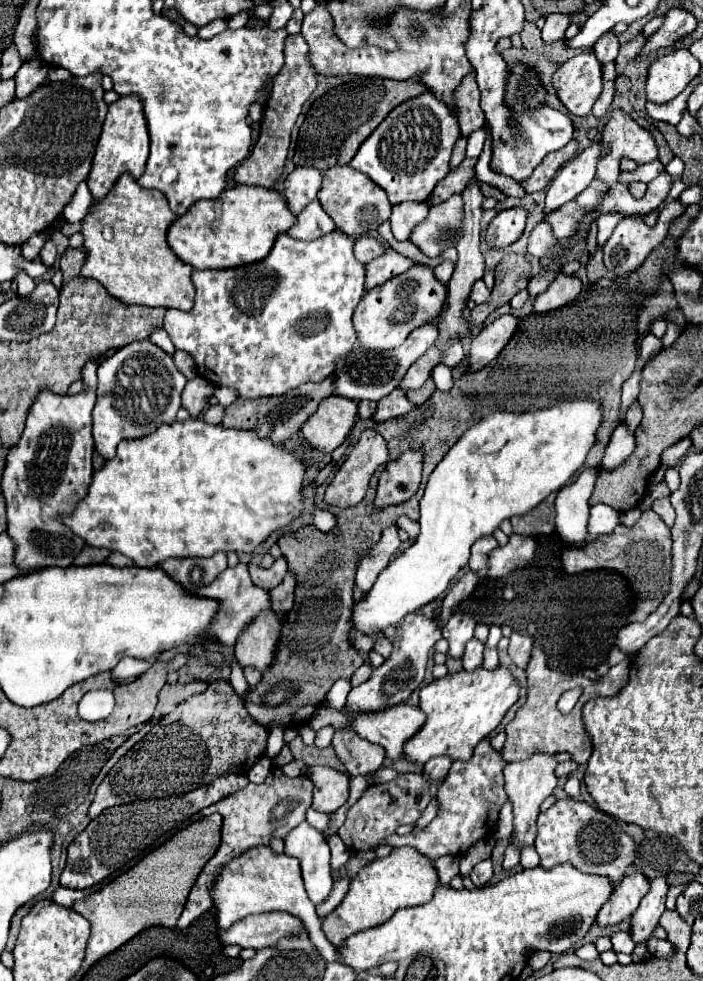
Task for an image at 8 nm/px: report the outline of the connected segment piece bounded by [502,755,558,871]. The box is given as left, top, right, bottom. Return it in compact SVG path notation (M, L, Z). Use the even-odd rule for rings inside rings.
M532 755L528 759L516 761L506 765L504 769L504 789L506 795L512 801L512 813L514 813L514 833L510 837L510 845L505 851L502 867L506 871L510 871L515 865L520 863L520 849L524 847L532 847L534 845L534 837L536 837L536 819L540 813L540 805L544 803L546 797L552 795L558 779L554 775L556 769L556 761L552 755Z

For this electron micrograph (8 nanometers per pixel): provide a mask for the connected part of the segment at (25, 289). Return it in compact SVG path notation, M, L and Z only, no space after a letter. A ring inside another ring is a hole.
M18 271L18 273L16 273L16 277L14 277L14 283L16 283L16 287L18 287L18 295L20 295L20 297L24 297L24 295L30 295L30 293L32 293L32 289L36 287L34 279L32 279L30 275L22 273L22 271Z

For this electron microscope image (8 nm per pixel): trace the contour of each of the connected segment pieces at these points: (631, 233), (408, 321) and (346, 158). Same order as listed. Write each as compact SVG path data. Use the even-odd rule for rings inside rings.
M678 197L678 199L670 201L670 203L662 201L662 203L656 207L656 211L658 211L658 221L656 221L654 227L648 227L648 225L644 223L644 217L646 217L646 215L626 215L624 219L620 219L620 223L616 225L616 229L612 231L610 239L606 241L606 245L604 245L604 249L602 249L602 251L604 251L604 265L606 265L608 271L614 271L616 275L624 275L624 273L636 271L636 269L648 259L648 255L650 255L656 247L660 247L660 245L664 243L664 239L666 239L666 235L668 235L668 229L670 229L670 223L672 223L674 219L678 219L678 217L686 211L686 205L684 205L684 203L680 201L680 197Z
M416 265L392 281L370 289L354 309L354 329L358 333L360 345L372 351L394 349L402 345L412 329L424 325L426 321L432 321L440 313L444 297L446 285L436 281L432 267L426 265Z
M318 75L318 87L304 103L302 115L294 129L294 165L316 167L326 171L340 163L346 165L356 155L366 137L386 119L386 115L400 103L428 91L416 77L408 81L384 79L384 77L324 77Z

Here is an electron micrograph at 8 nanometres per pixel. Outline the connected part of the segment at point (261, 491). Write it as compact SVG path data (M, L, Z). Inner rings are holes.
M188 419L188 421L174 421L172 425L162 425L160 429L156 429L154 435L148 437L140 437L140 439L124 439L120 441L118 449L116 449L116 457L104 461L104 465L92 473L92 481L88 485L88 493L84 495L82 501L76 503L74 511L68 515L60 515L60 519L66 523L66 527L70 527L86 545L90 547L102 547L108 549L112 553L122 553L128 559L134 561L134 565L142 565L142 567L152 567L158 565L170 557L212 557L216 551L242 551L242 553L252 553L270 533L274 533L276 529L286 527L296 515L300 515L302 511L302 495L300 495L300 485L304 479L304 463L288 453L284 447L274 447L268 439L260 439L256 433L252 431L244 431L244 429L224 429L220 425L208 425L202 419Z

